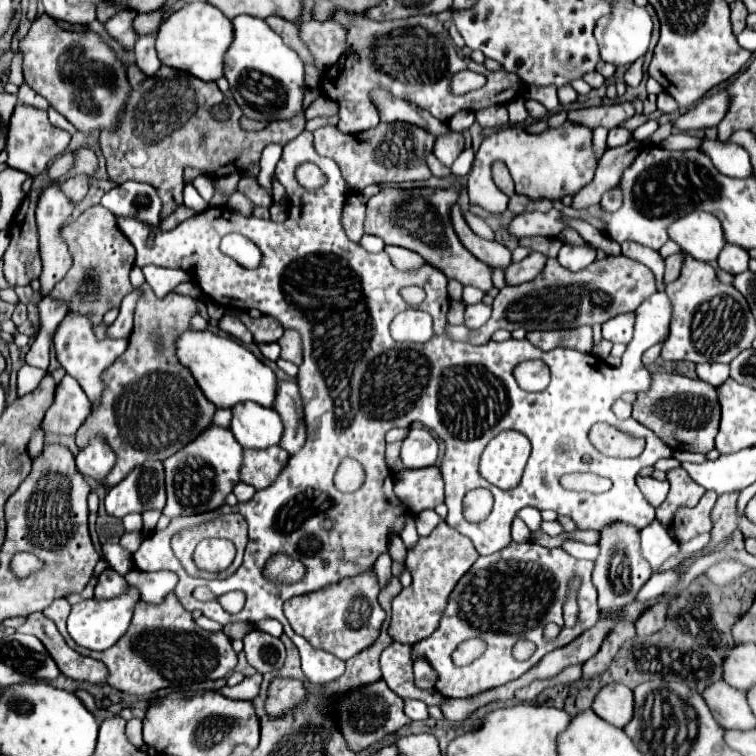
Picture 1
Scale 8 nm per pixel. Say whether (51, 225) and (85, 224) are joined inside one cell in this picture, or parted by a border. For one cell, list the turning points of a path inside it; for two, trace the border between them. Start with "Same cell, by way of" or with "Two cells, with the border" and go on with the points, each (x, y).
Two cells, with the border (51, 295), (52, 289), (65, 277), (65, 274), (67, 274), (72, 266), (72, 254), (70, 253), (67, 241), (61, 234), (64, 227)

